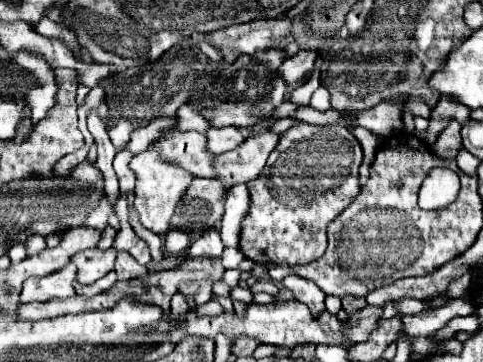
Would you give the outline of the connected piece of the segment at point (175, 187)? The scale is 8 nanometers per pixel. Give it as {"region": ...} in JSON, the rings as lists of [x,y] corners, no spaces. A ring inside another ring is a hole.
{"region":[[[151,143],[149,149],[137,153],[131,159],[131,169],[137,175],[137,183],[135,183],[135,211],[139,213],[141,225],[151,229],[153,233],[167,233],[171,229],[171,215],[173,215],[179,199],[185,195],[189,183],[195,177],[191,173],[187,173],[183,167],[163,161],[161,155],[159,155],[159,143]]]}

